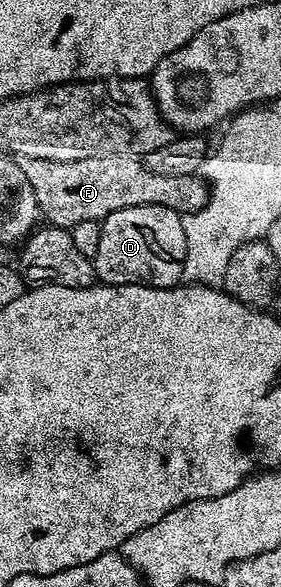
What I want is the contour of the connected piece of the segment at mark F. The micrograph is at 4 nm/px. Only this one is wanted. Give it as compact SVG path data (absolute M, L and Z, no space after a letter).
M123 154L75 158L75 162L25 160L23 167L31 190L35 190L37 211L54 228L74 228L79 222L106 220L115 210L127 206L158 204L176 212L196 212L209 201L210 185L200 175L152 172L144 159Z

